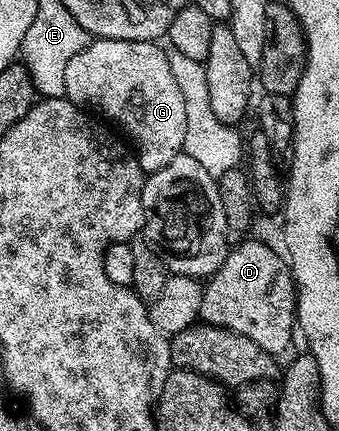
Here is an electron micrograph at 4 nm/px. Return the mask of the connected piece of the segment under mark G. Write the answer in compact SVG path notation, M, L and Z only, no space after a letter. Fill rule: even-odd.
M96 38L81 52L74 54L70 62L66 62L66 70L62 74L63 95L74 104L87 106L89 109L97 108L101 112L101 117L109 116L130 141L134 155L145 174L162 170L162 166L174 162L174 158L183 153L186 138L186 102L182 99L182 90L178 90L178 82L174 78L174 70L168 61L167 51L163 47L160 49L160 46L159 43L146 40Z

